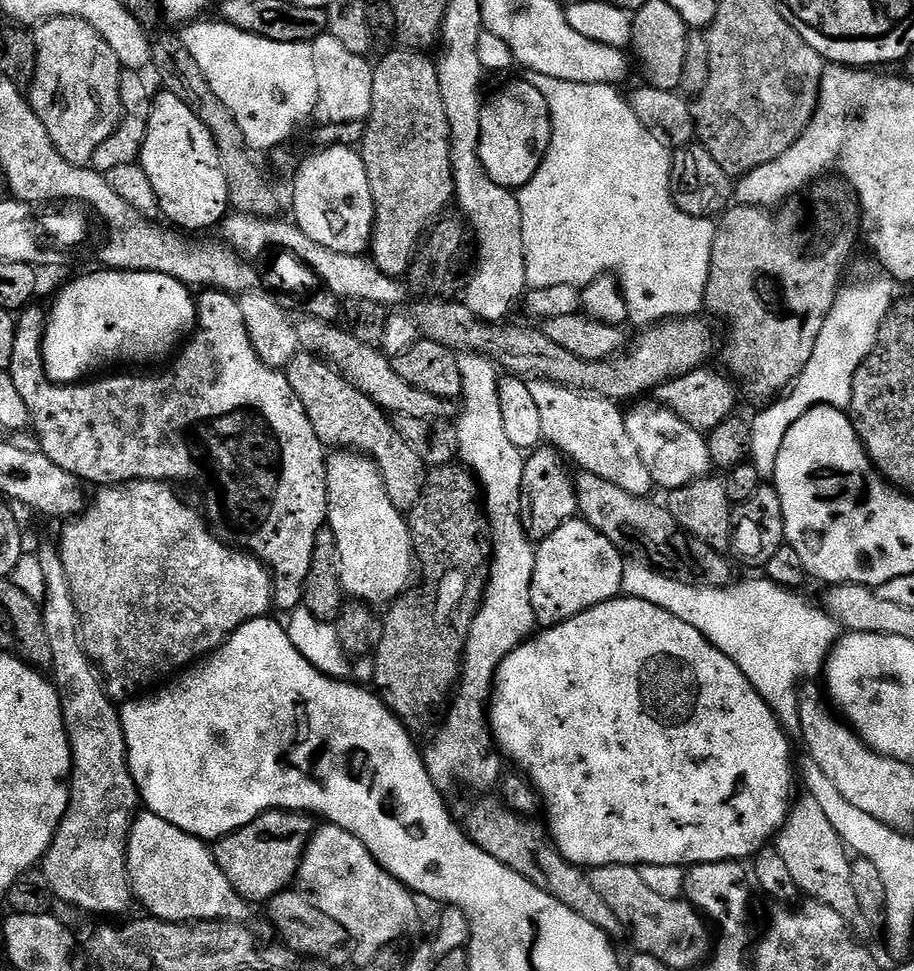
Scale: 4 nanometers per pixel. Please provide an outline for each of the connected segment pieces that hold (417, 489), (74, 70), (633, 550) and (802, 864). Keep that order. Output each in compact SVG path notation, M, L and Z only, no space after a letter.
M297 352L288 364L286 375L320 441L329 449L355 450L372 459L380 471L386 494L390 494L390 502L394 502L397 510L407 514L424 489L426 466L422 458L418 458L418 454L402 442L402 434L398 434L389 413L359 392L331 364L310 352Z
M55 16L37 24L36 73L30 85L34 114L42 118L50 142L71 164L91 165L94 150L116 129L120 110L120 73L118 54L82 18Z
M577 471L574 479L579 515L594 526L594 530L610 538L621 553L647 562L656 571L686 586L727 588L733 583L733 561L725 553L714 550L714 546L688 535L663 503L655 504L655 499L630 494L630 490L622 490L622 486L614 486L614 482L606 482L606 478L598 478L598 474Z
M804 792L795 799L789 807L783 827L777 832L774 845L787 866L790 878L794 880L797 889L802 894L804 892L803 895L835 910L849 923L849 928L857 940L871 941L875 923L862 910L858 898L855 897L850 879L852 863L846 845L841 837L836 835L829 818L823 813L822 806L812 795Z

